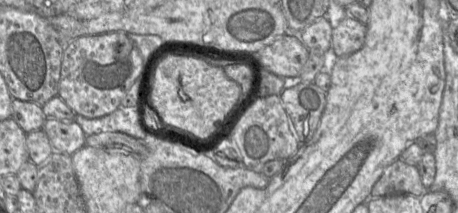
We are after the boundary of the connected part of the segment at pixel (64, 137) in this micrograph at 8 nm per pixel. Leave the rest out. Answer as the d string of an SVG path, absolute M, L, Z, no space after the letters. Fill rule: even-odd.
M47 118L42 129L48 136L53 151L72 155L85 146L86 135L74 119Z

